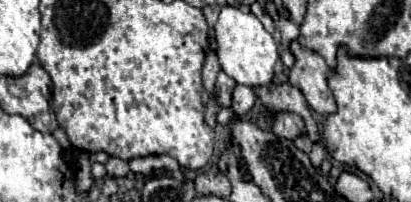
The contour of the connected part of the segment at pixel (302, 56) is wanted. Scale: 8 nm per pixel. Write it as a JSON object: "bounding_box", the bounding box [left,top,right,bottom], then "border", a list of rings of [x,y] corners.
{"bounding_box":[289,41,337,117],"border":[[[297,41],[291,43],[291,51],[295,55],[295,65],[289,73],[289,83],[299,87],[313,111],[327,117],[337,111],[333,93],[327,85],[329,67],[325,59],[309,49],[303,49]]]}

